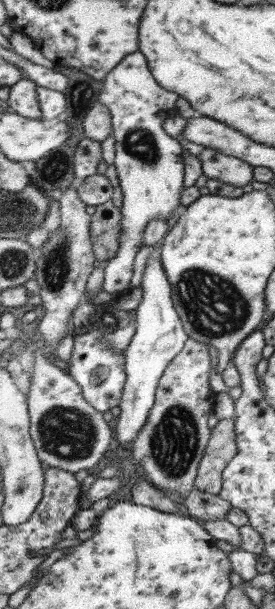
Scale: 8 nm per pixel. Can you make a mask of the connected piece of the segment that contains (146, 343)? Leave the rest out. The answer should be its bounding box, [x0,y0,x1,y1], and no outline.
[115,258,189,446]

